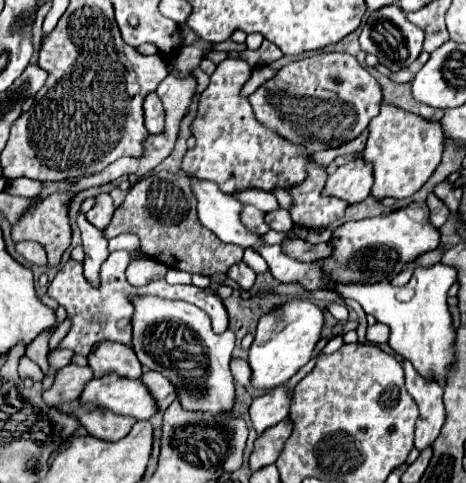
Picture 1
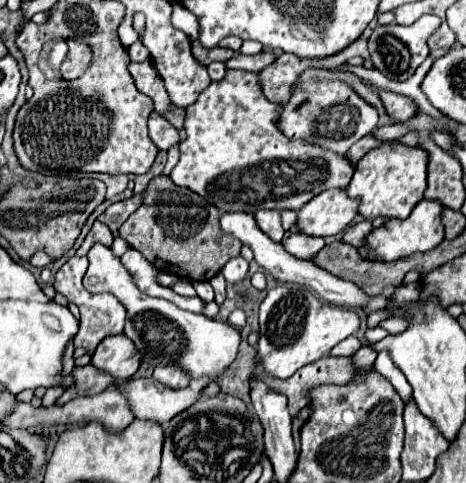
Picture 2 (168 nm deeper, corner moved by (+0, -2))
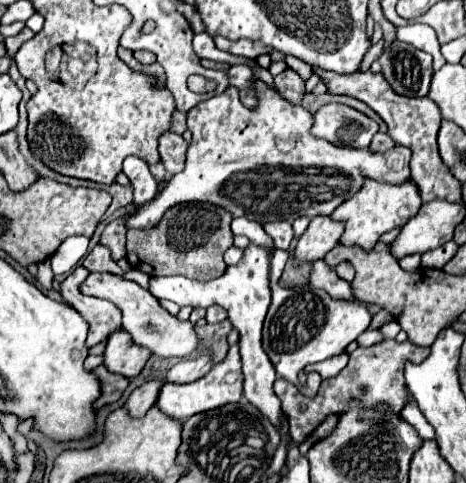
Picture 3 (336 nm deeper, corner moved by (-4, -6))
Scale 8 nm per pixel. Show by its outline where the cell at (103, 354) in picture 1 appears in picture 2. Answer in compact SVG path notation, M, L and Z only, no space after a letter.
M124 334L104 338L92 356L92 364L98 370L104 370L114 378L122 378L122 380L128 380L130 376L136 374L140 360L142 358L138 356L134 342Z

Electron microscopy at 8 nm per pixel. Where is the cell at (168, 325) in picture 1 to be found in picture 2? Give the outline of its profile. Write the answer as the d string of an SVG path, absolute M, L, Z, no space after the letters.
M100 244L92 246L92 250L88 252L88 260L90 260L90 266L84 276L84 288L88 292L114 294L124 304L124 308L128 310L124 334L136 344L136 348L142 354L142 360L152 366L160 366L160 364L184 366L184 370L188 370L192 378L208 376L210 384L204 388L202 398L216 396L220 392L218 376L236 358L236 352L240 346L238 330L230 324L210 320L204 314L180 310L172 302L166 302L162 298L152 298L140 292L132 274L122 266L120 258L114 256L112 250L108 250L106 246L100 246Z

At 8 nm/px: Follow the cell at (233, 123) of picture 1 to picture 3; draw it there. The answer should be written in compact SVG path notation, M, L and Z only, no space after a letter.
M254 80L252 88L258 96L256 108L246 108L240 102L240 90L230 86L222 94L212 96L210 100L204 100L188 110L188 130L192 132L192 142L186 156L186 168L180 174L174 174L154 200L134 206L134 212L126 222L128 228L152 228L162 218L164 210L182 202L210 202L222 206L234 218L244 216L260 224L274 220L292 222L300 216L312 218L318 214L332 214L334 208L358 192L364 178L394 184L406 182L410 178L408 164L412 150L406 146L394 146L382 154L374 154L370 150L338 148L326 140L310 136L312 114L308 110L290 104L262 80Z

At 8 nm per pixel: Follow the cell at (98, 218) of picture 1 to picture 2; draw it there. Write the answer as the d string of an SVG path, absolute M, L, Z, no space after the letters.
M96 220L94 222L94 226L92 226L92 230L90 230L90 234L86 236L86 240L84 240L84 244L78 248L78 256L86 256L88 254L88 250L94 246L94 244L104 244L106 248L110 248L112 246L112 240L114 240L114 234L106 228L106 224L102 224L100 220Z

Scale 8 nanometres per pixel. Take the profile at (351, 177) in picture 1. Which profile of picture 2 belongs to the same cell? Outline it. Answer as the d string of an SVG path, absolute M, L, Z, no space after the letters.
M324 190L324 194L318 194L312 198L302 210L298 210L298 232L306 236L336 236L344 232L352 220L356 218L356 200L350 200L346 190Z

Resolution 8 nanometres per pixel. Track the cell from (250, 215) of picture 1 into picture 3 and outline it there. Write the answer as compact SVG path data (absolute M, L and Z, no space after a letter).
M280 220L280 222L268 222L268 224L264 224L264 230L274 238L274 246L276 248L288 250L288 246L290 246L290 242L294 238L290 222L284 222L284 220Z

